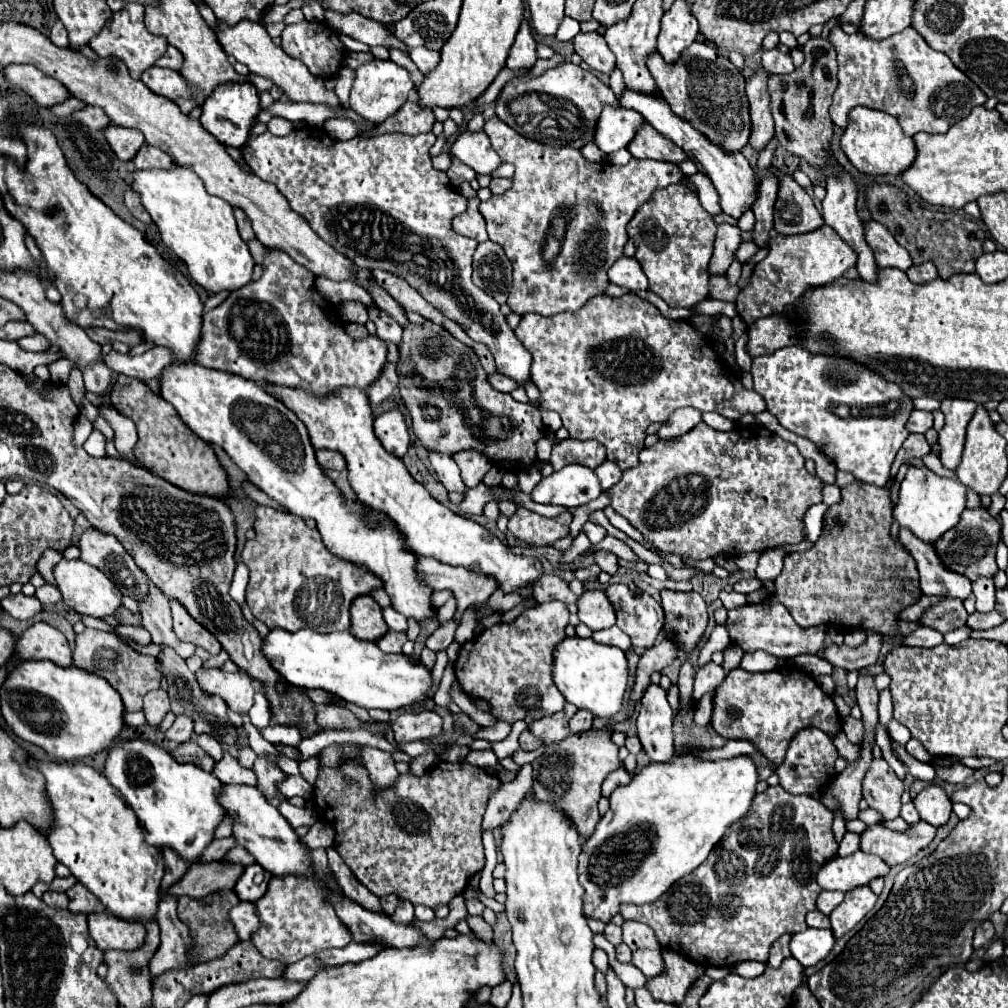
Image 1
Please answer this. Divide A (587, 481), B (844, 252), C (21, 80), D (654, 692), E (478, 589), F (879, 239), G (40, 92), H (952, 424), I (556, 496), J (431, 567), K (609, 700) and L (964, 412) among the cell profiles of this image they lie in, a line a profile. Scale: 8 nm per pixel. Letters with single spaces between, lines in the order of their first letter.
A I
B
C G
D
E J
F
H L
K

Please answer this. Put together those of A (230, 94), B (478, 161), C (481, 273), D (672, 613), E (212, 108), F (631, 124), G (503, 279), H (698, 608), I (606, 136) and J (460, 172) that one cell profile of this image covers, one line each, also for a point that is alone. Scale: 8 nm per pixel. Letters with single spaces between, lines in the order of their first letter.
A E
B
C G
D H
F I
J

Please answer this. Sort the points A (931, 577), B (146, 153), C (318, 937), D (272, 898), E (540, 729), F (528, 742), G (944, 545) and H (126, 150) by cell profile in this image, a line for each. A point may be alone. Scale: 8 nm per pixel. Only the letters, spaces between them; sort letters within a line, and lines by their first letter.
A
B
C D
E
F
G
H

